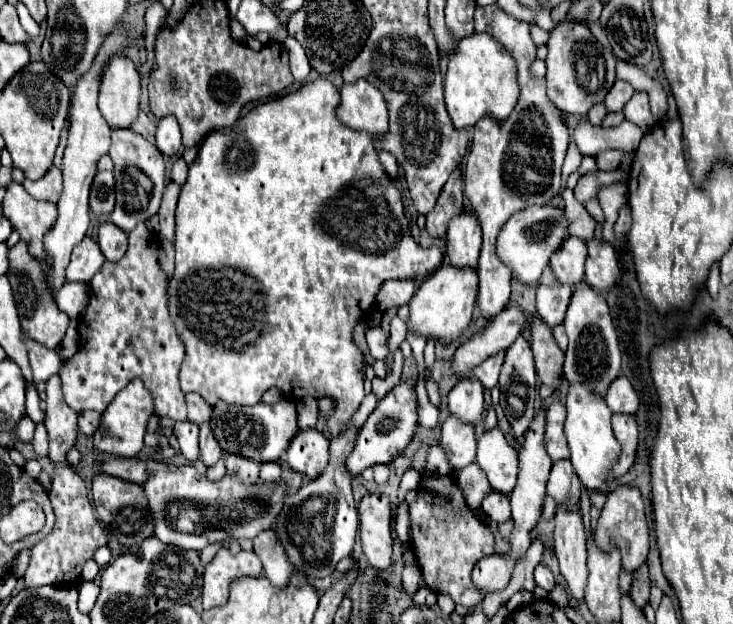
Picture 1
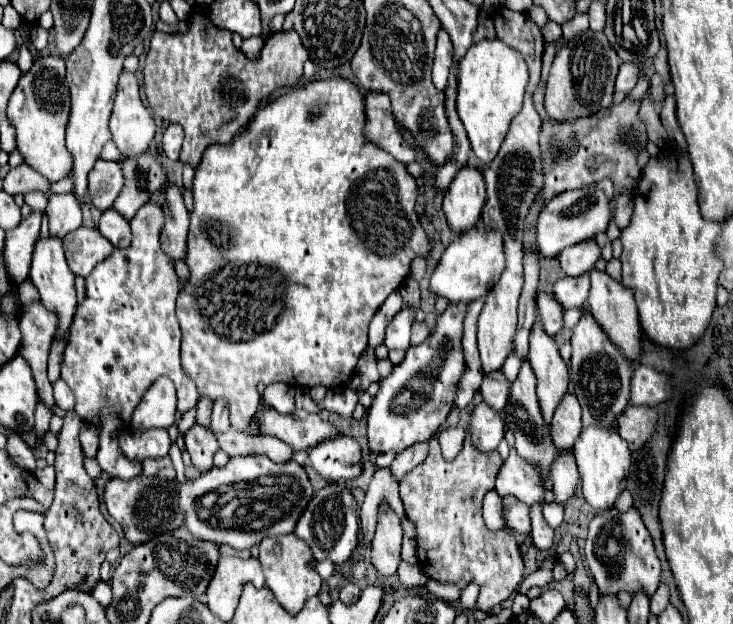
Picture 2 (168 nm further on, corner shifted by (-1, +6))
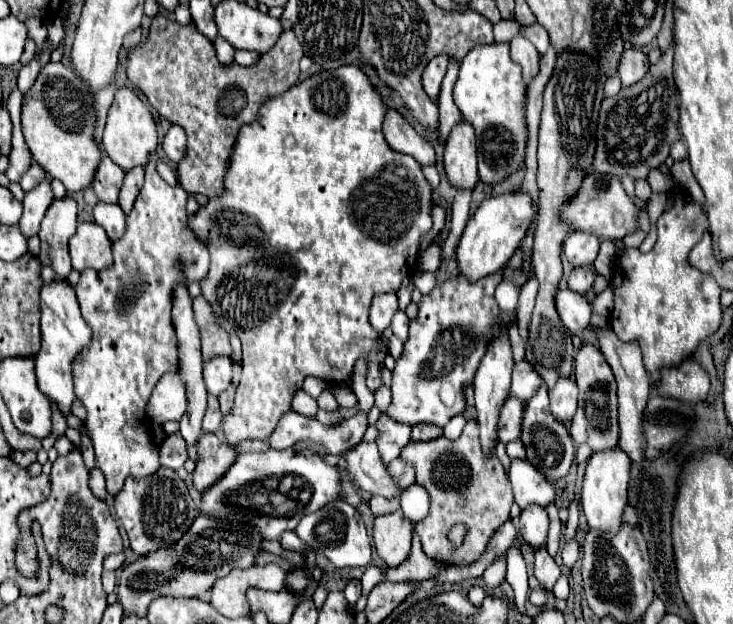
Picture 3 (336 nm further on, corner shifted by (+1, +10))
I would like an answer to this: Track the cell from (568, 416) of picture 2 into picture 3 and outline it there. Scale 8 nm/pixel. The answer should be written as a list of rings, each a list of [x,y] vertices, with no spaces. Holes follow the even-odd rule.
[[[559,378],[557,384],[549,390],[551,410],[561,422],[569,422],[575,416],[577,408],[577,384],[573,378]]]

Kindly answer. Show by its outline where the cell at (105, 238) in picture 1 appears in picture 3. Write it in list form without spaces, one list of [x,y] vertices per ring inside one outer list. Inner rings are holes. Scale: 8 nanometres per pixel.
[[[99,202],[93,208],[95,222],[105,228],[109,240],[117,240],[125,232],[125,214],[117,204],[103,204]]]

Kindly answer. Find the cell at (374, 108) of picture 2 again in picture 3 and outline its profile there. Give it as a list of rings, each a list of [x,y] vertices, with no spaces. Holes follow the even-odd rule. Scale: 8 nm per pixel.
[[[389,110],[383,122],[383,134],[387,144],[401,152],[401,154],[411,154],[419,164],[435,164],[435,150],[433,146],[415,132],[415,128],[397,112]]]

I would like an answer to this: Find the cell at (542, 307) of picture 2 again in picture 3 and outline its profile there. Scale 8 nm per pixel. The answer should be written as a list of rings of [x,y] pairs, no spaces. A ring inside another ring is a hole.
[[[561,288],[557,292],[555,304],[557,304],[557,312],[559,312],[563,324],[573,334],[581,334],[589,322],[589,316],[591,316],[591,306],[589,306],[587,298],[583,294],[571,292],[569,288]]]

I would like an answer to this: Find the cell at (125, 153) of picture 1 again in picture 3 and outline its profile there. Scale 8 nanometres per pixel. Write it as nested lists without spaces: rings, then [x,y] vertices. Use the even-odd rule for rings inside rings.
[[[133,168],[131,172],[125,174],[125,182],[123,182],[123,188],[121,188],[121,194],[119,194],[119,206],[125,214],[131,212],[133,208],[133,202],[143,186],[143,174],[145,174],[145,168]]]

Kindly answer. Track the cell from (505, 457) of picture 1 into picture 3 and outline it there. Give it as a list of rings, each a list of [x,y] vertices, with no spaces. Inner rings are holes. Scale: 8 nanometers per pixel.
[[[527,460],[511,462],[509,482],[513,486],[515,502],[521,506],[521,510],[527,506],[533,506],[533,504],[547,508],[557,498],[553,484],[549,484],[547,478],[541,472],[537,472]]]

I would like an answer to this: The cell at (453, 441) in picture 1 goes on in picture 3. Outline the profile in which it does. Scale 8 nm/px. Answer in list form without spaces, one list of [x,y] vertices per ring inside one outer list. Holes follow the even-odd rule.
[[[511,396],[507,400],[507,404],[503,404],[503,412],[499,416],[501,424],[499,424],[499,440],[501,442],[513,442],[521,436],[521,422],[523,422],[523,412],[525,412],[525,404],[523,400]]]

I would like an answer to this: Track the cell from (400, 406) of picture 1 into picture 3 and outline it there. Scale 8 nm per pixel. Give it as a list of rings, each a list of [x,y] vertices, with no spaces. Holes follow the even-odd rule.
[[[501,272],[489,274],[473,284],[457,274],[421,296],[417,318],[409,324],[409,338],[393,370],[393,400],[387,410],[391,418],[409,426],[419,422],[445,426],[453,416],[463,414],[467,406],[465,386],[473,384],[489,342],[495,332],[507,330],[517,320],[517,312],[503,312],[495,302],[493,292],[499,282]]]

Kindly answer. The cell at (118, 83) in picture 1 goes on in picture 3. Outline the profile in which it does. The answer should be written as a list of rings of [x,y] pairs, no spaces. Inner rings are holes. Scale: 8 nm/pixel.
[[[119,88],[115,94],[115,100],[111,104],[111,110],[107,116],[107,126],[103,132],[103,148],[105,148],[107,156],[117,166],[121,166],[125,172],[129,172],[135,166],[147,166],[149,154],[155,152],[157,142],[159,142],[157,126],[153,122],[149,108],[135,96],[133,90]]]

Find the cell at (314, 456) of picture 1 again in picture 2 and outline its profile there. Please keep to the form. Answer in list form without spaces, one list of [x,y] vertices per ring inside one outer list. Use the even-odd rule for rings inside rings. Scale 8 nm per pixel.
[[[335,436],[307,450],[313,468],[327,480],[343,482],[361,472],[361,448],[349,436]]]

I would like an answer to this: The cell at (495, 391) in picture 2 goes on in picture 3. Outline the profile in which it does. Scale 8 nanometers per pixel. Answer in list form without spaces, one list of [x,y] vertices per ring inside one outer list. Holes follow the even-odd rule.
[[[521,360],[515,364],[513,382],[511,382],[511,396],[519,396],[521,400],[529,400],[541,386],[543,386],[543,380],[535,372],[531,362]]]

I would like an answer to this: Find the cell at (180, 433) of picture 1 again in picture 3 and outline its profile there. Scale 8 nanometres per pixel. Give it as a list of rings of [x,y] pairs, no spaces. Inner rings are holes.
[[[203,434],[203,440],[197,444],[197,452],[199,460],[193,472],[193,484],[197,492],[203,494],[225,476],[237,456],[221,434]]]

